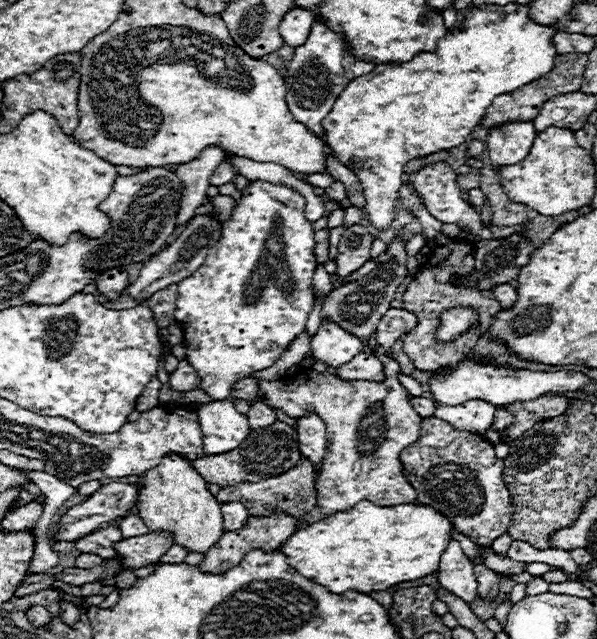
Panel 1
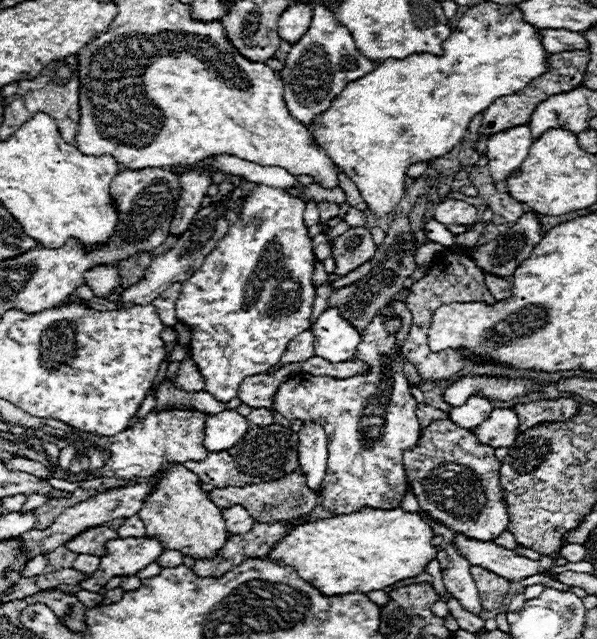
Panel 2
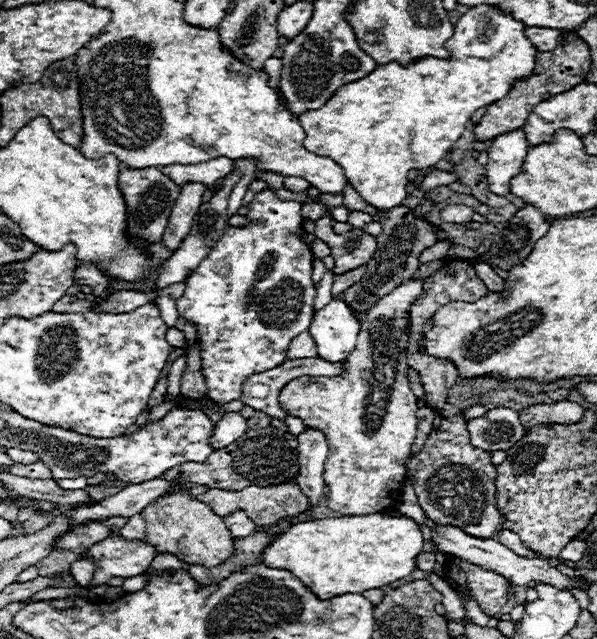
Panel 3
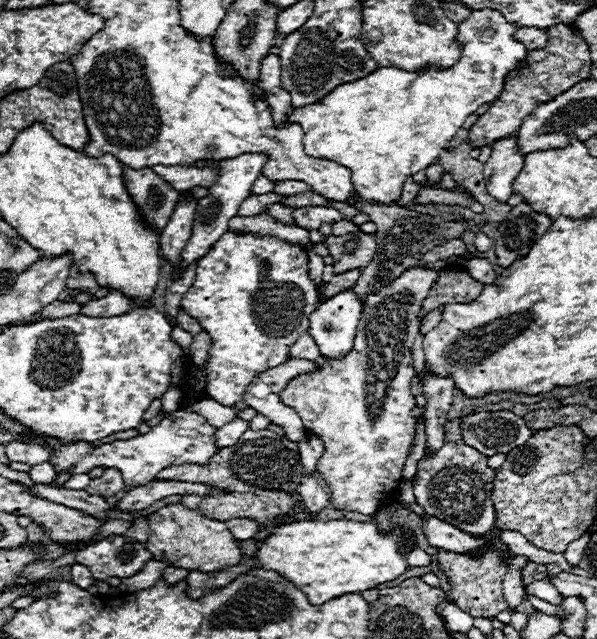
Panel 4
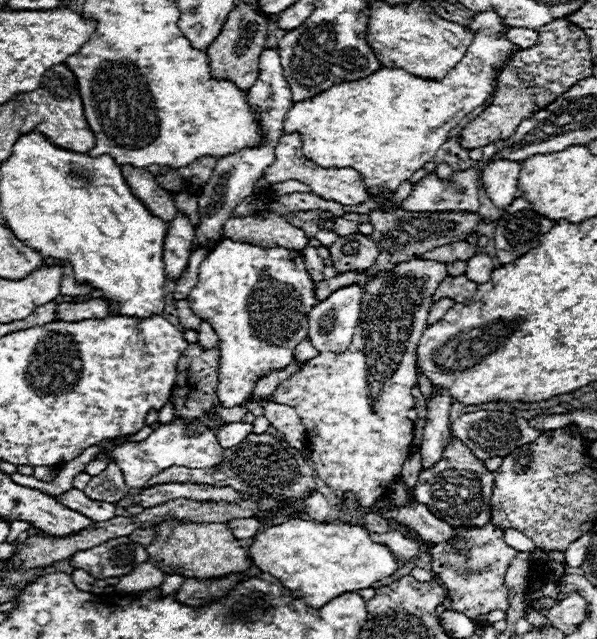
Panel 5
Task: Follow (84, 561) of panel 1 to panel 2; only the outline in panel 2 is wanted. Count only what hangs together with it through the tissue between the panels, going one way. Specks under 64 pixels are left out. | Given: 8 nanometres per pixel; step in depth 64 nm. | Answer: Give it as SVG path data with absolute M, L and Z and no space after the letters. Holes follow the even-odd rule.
M78 554L78 558L76 558L76 562L72 564L72 568L76 568L78 572L82 572L82 574L86 574L86 576L92 576L92 574L96 572L98 564L100 564L100 558L90 556L90 554Z

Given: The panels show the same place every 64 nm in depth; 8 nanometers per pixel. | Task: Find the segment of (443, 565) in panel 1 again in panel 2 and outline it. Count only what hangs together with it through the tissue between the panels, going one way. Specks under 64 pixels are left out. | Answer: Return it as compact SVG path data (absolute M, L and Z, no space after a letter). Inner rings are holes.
M446 546L438 552L438 562L442 568L442 580L446 590L464 606L466 612L474 616L482 616L482 608L478 602L478 590L470 576L470 562L464 560L454 546Z

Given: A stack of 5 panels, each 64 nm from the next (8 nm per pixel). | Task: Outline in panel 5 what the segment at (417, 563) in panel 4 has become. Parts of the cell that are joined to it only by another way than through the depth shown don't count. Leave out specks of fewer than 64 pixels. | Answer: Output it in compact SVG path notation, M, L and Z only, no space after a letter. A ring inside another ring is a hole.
M398 531L384 534L370 533L374 542L385 544L397 557L404 562L411 562L419 556L418 546Z

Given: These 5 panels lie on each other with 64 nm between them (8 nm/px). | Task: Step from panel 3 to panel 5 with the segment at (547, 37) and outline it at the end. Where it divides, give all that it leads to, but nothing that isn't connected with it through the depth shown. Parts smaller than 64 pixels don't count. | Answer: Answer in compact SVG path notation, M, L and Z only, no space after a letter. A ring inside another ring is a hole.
M508 26L502 36L508 42L512 42L512 44L516 44L520 48L532 48L538 42L538 32L528 30L528 28L512 28L512 26Z

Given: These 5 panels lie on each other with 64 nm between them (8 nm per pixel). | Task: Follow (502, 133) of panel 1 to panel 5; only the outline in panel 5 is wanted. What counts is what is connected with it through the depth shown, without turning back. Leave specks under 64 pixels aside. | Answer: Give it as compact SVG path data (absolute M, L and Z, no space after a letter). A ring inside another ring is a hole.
M506 160L486 164L484 174L482 174L482 186L494 206L504 210L518 196L520 168L522 168L522 164L506 162Z

